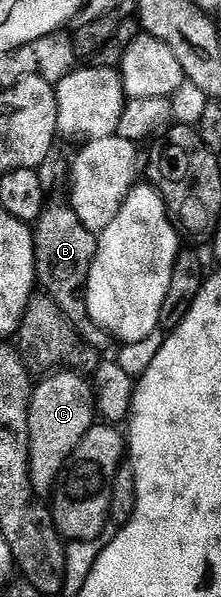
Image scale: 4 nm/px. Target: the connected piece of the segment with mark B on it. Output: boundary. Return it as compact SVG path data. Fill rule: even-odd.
M50 202L42 211L38 221L33 225L35 234L35 276L45 288L46 296L61 307L61 311L69 319L69 323L83 336L86 345L106 351L113 345L113 338L100 329L87 313L85 286L91 270L91 260L95 257L97 244L96 234L82 226L81 221L72 208L63 203Z

